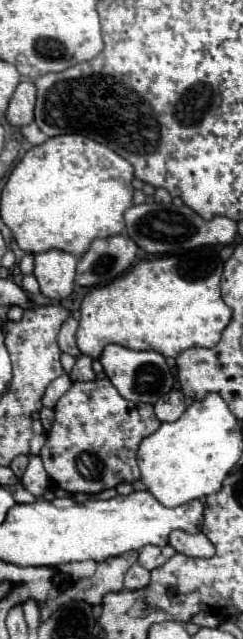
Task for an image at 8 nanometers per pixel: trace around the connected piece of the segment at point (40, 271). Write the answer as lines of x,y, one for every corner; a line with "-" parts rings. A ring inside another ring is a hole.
61,250
35,254
35,278
47,298
67,298
75,286
77,256

